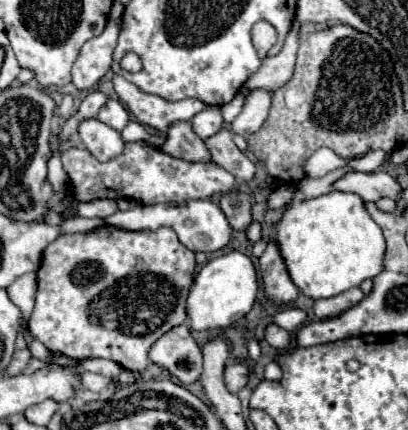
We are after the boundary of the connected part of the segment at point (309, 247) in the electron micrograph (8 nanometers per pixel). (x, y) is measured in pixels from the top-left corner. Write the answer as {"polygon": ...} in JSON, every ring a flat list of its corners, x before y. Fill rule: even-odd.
{"polygon":[[329,191,315,199,287,205,275,223,275,237,291,281,311,299,333,297,363,279,373,279,381,269,385,239,381,227,369,217,363,201,355,193]]}

